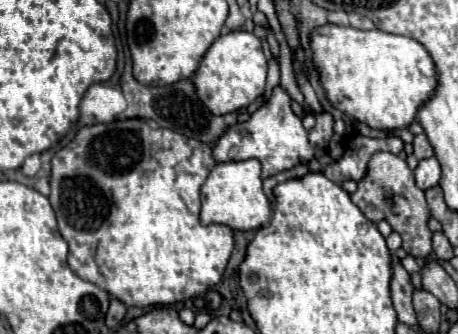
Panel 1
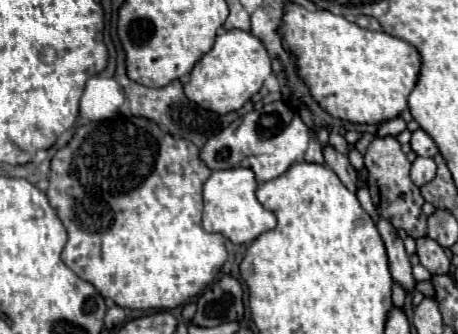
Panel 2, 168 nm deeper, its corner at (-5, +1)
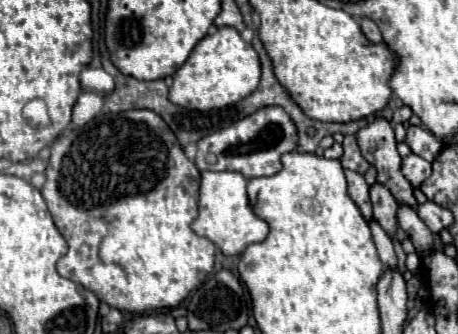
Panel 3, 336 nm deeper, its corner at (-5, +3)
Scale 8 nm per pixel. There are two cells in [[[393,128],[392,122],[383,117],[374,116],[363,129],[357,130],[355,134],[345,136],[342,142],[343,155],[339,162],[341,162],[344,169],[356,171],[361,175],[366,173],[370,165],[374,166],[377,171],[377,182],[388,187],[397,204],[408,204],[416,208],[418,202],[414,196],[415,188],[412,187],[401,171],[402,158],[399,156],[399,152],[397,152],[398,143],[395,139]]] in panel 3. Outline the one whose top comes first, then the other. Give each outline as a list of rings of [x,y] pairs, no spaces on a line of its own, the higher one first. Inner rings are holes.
[[[374,116],[370,123],[365,125],[363,129],[357,130],[354,136],[356,137],[357,146],[359,146],[363,158],[376,168],[377,182],[385,184],[388,187],[397,204],[408,204],[416,208],[418,202],[414,196],[415,188],[412,187],[409,180],[404,177],[401,171],[402,158],[399,156],[399,152],[397,152],[398,143],[395,139],[393,128],[392,122],[383,117]]]
[[[354,134],[345,136],[342,145],[343,155],[339,159],[342,167],[364,175],[369,169],[370,163],[361,155],[361,150],[357,146],[357,140]]]

